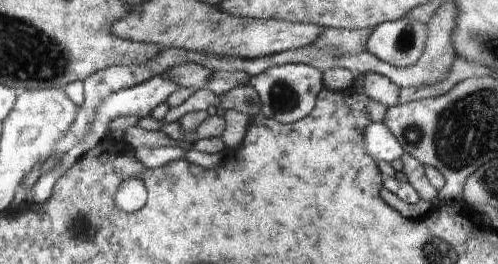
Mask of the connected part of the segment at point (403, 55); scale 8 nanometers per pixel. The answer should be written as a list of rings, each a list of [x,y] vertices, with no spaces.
[[[409,16],[387,21],[372,29],[371,36],[366,42],[366,51],[387,64],[407,68],[417,64],[425,55],[428,33],[426,24],[410,20]]]

